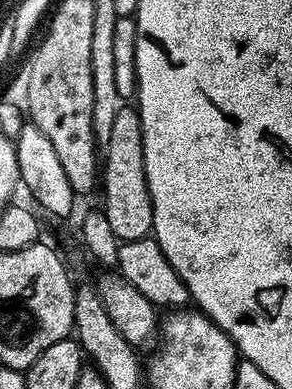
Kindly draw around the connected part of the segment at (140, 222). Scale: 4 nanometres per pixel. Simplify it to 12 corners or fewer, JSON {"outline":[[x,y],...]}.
{"outline":[[137,108],[112,122],[102,205],[119,242],[151,236]]}

